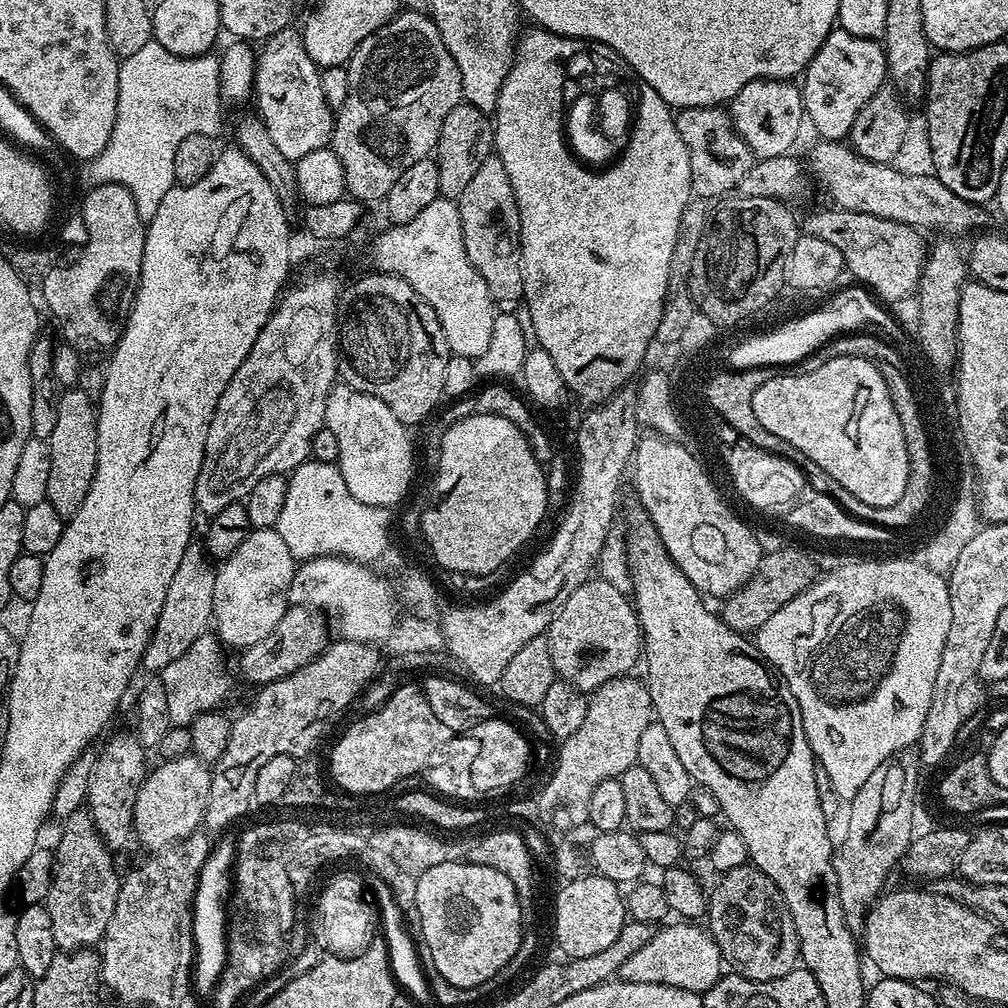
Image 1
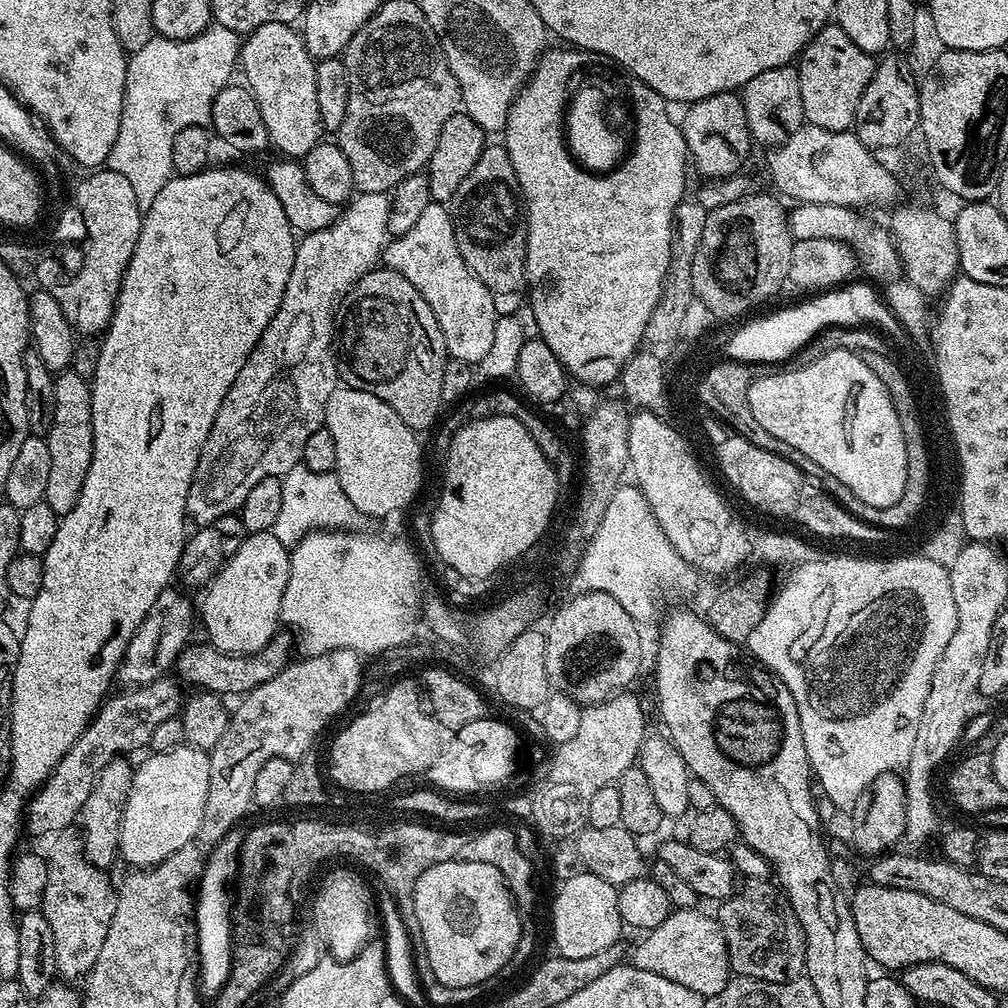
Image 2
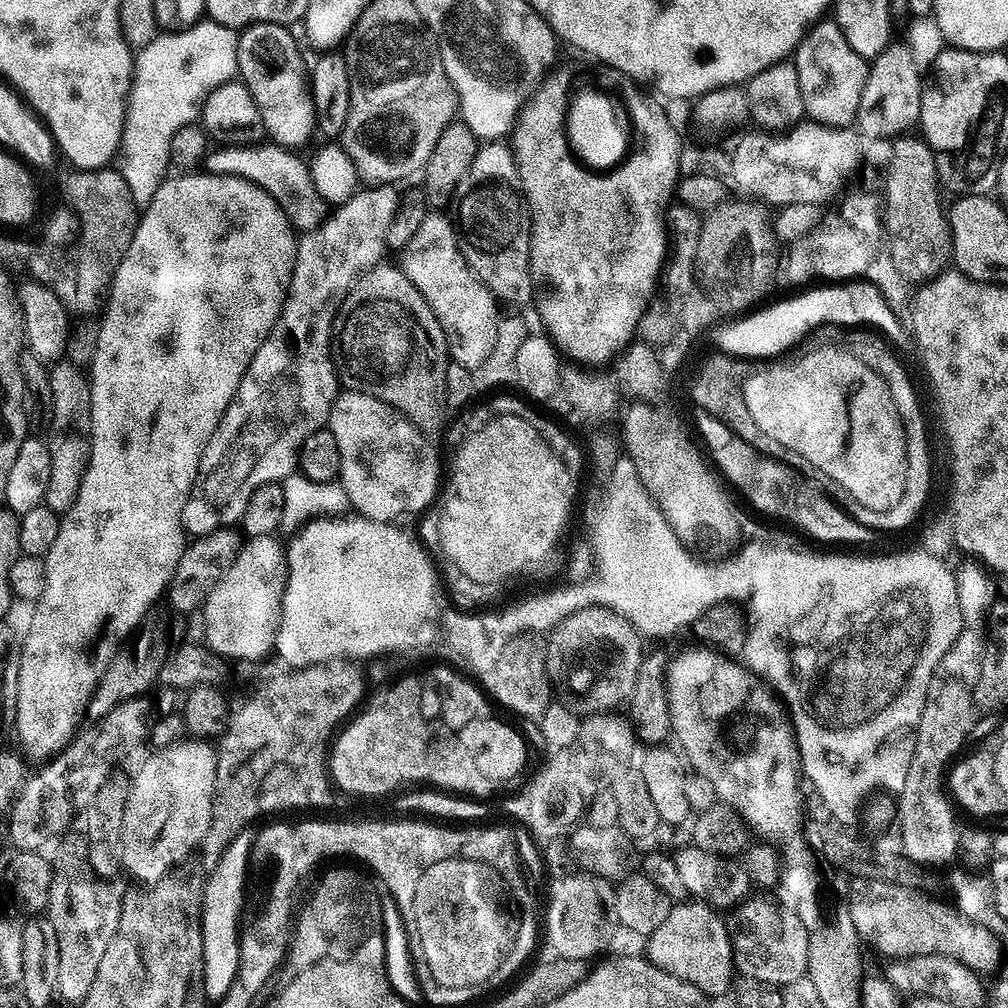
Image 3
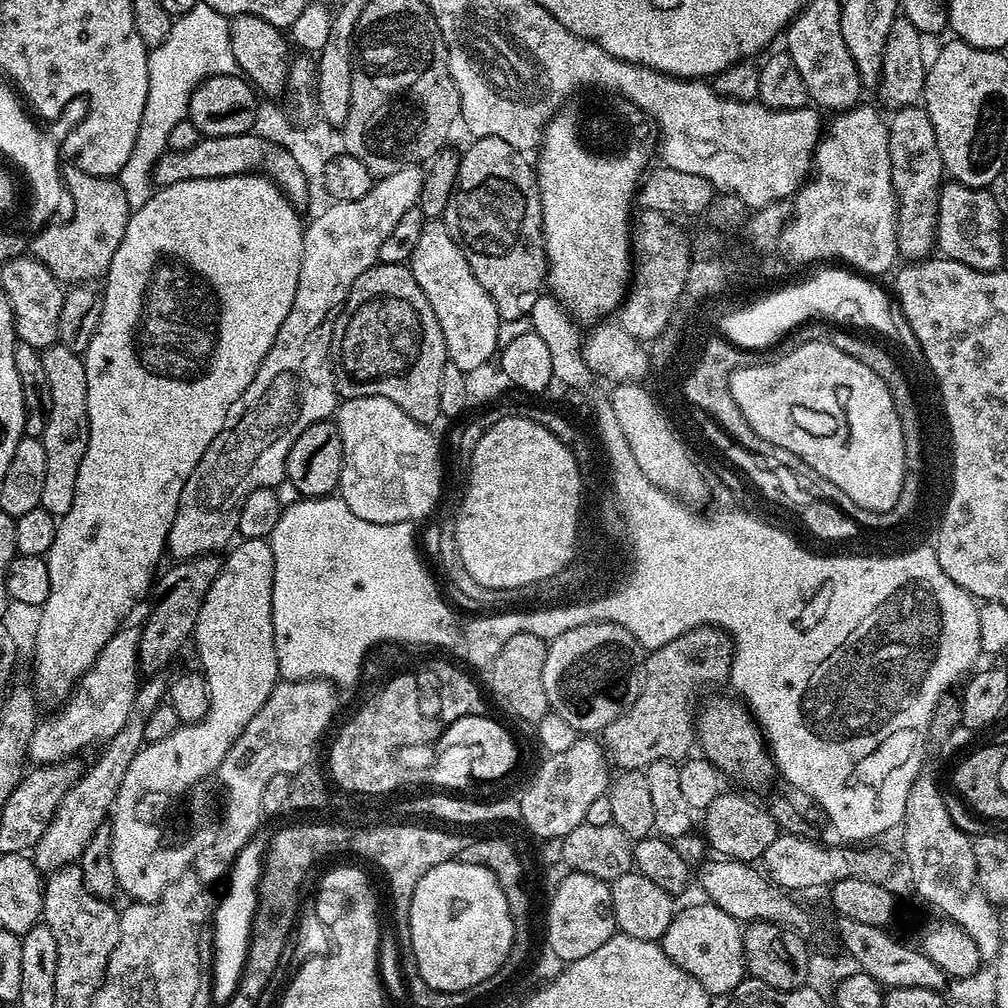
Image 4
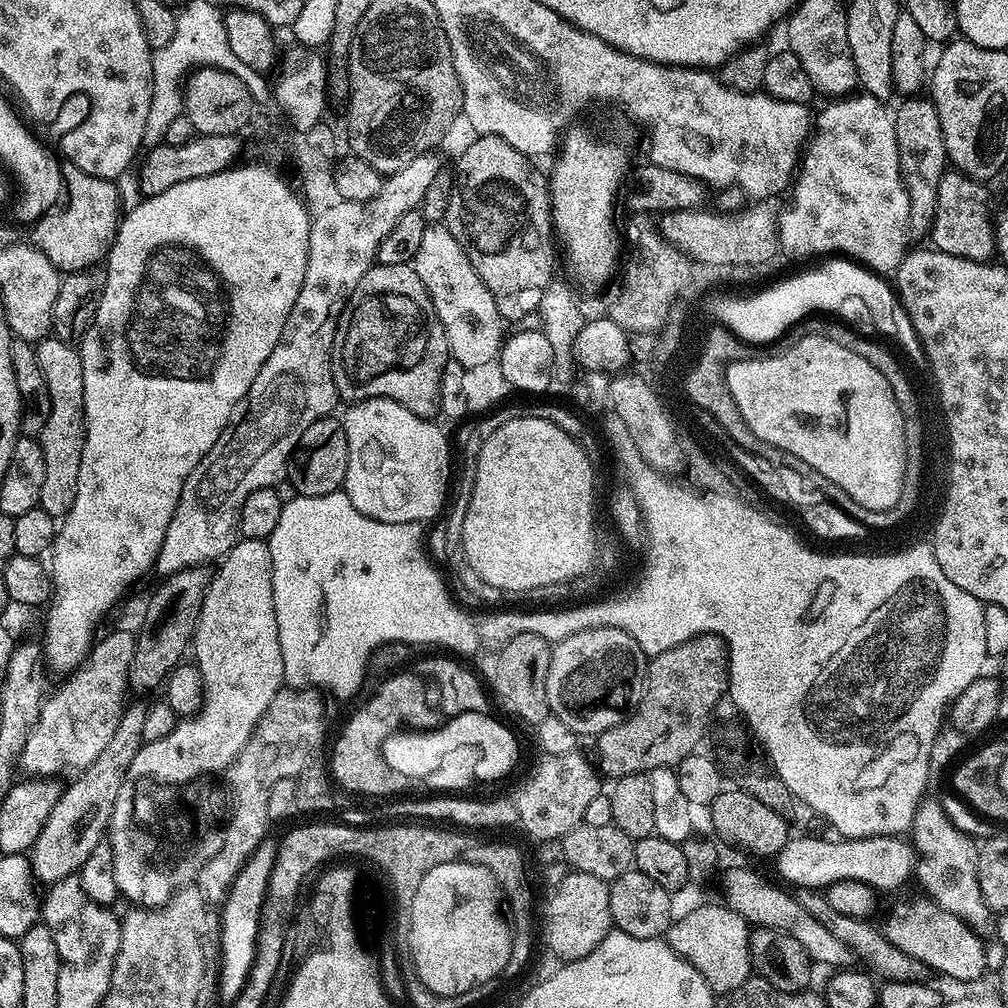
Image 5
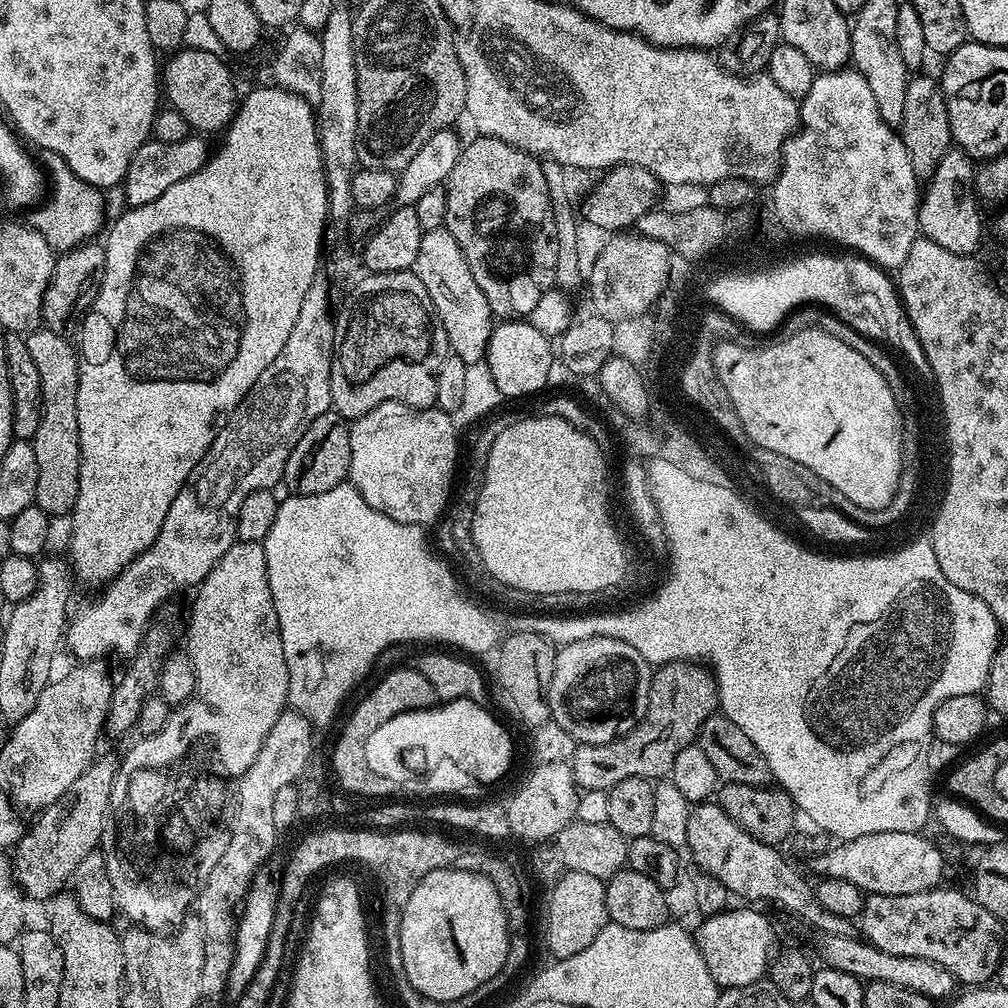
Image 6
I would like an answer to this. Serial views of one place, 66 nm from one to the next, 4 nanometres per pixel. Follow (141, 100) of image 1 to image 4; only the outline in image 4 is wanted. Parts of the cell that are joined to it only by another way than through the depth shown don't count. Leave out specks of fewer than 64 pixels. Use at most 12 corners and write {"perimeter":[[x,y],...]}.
{"perimeter":[[207,2],[148,53],[146,110],[119,182],[146,206],[170,130],[211,76],[234,76],[229,17]]}

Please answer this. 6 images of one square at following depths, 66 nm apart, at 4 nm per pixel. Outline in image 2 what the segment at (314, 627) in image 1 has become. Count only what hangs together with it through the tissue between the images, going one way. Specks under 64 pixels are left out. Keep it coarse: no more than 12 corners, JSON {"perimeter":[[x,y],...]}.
{"perimeter":[[288,640],[262,650],[219,652],[189,643],[175,675],[193,689],[243,694],[290,660]]}

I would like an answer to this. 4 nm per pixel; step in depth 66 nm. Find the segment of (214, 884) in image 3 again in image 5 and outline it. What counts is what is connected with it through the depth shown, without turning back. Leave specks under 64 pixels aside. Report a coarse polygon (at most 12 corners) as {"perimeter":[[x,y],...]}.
{"perimeter":[[278,840],[250,854],[222,905],[215,999],[242,994]]}

